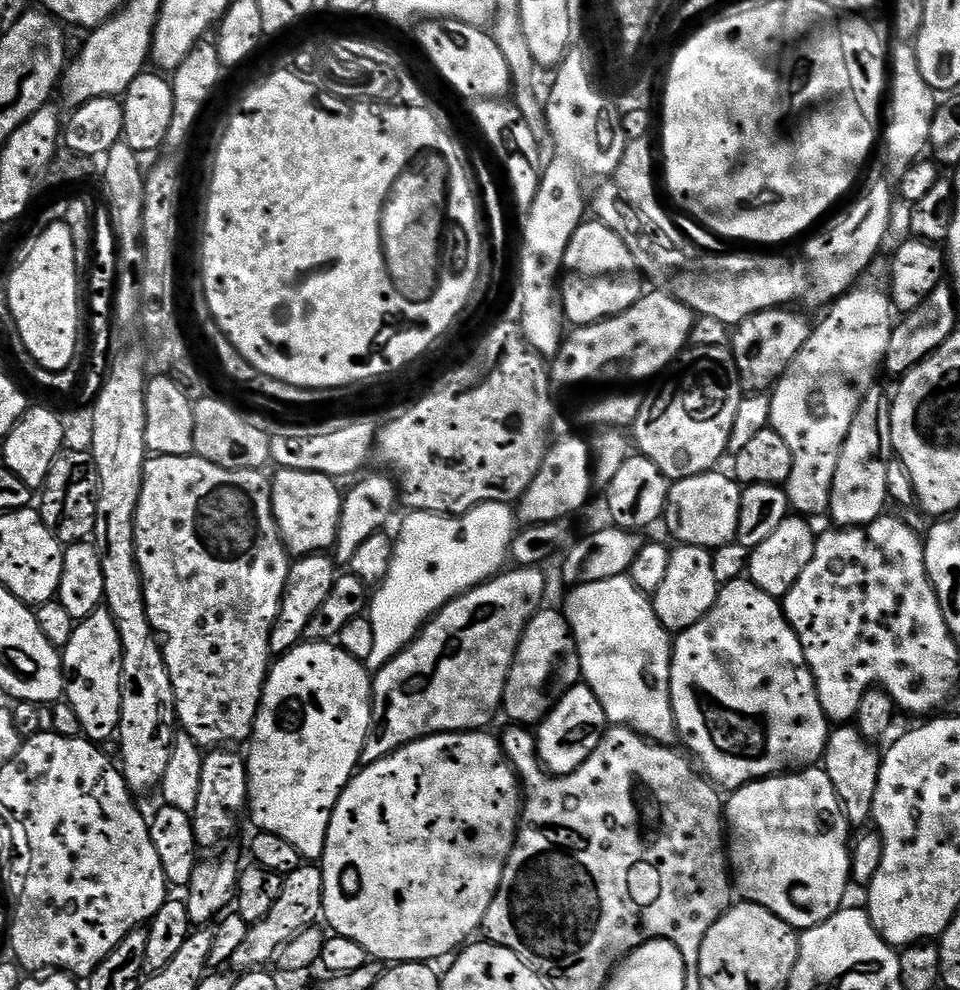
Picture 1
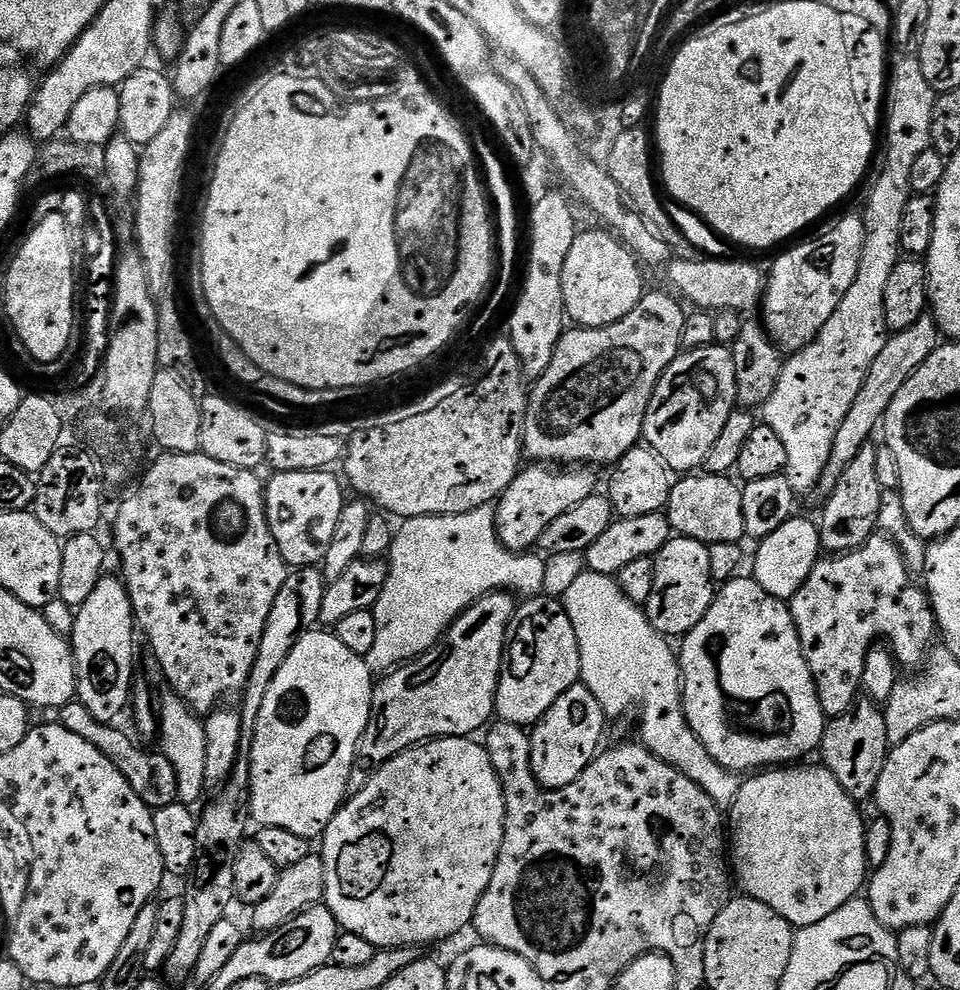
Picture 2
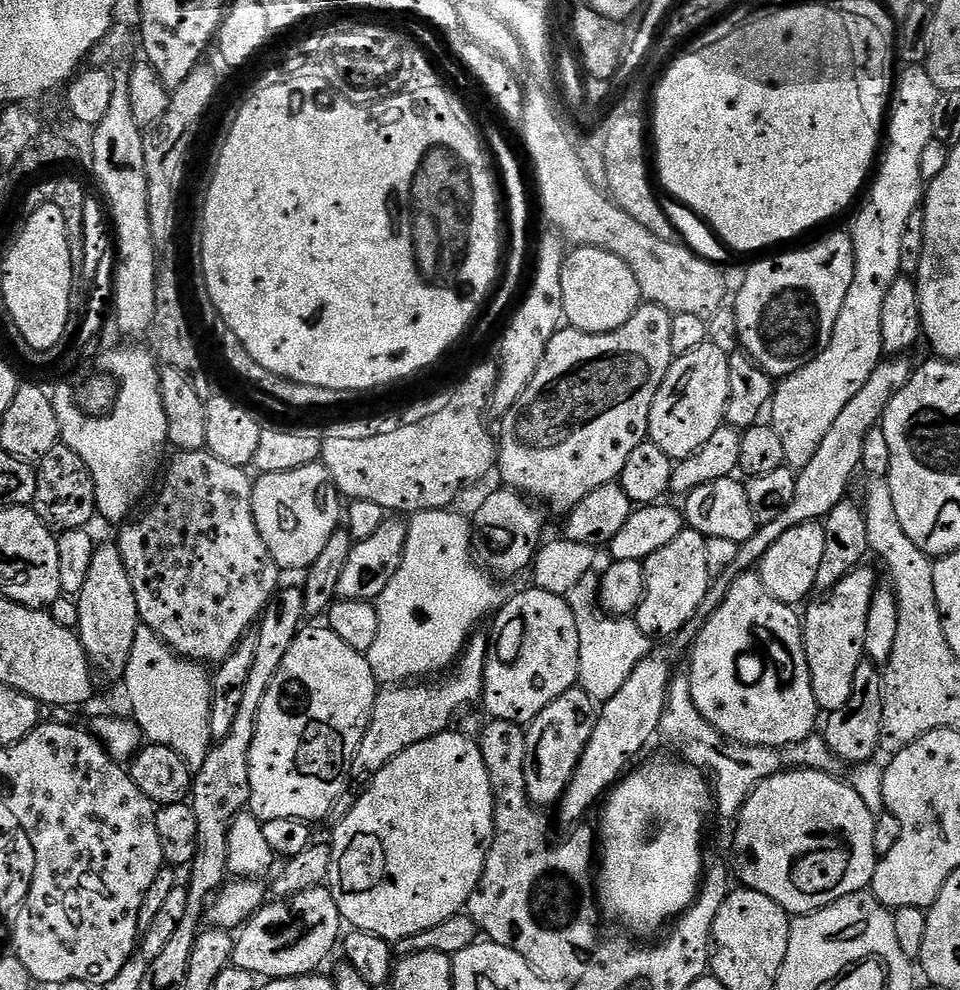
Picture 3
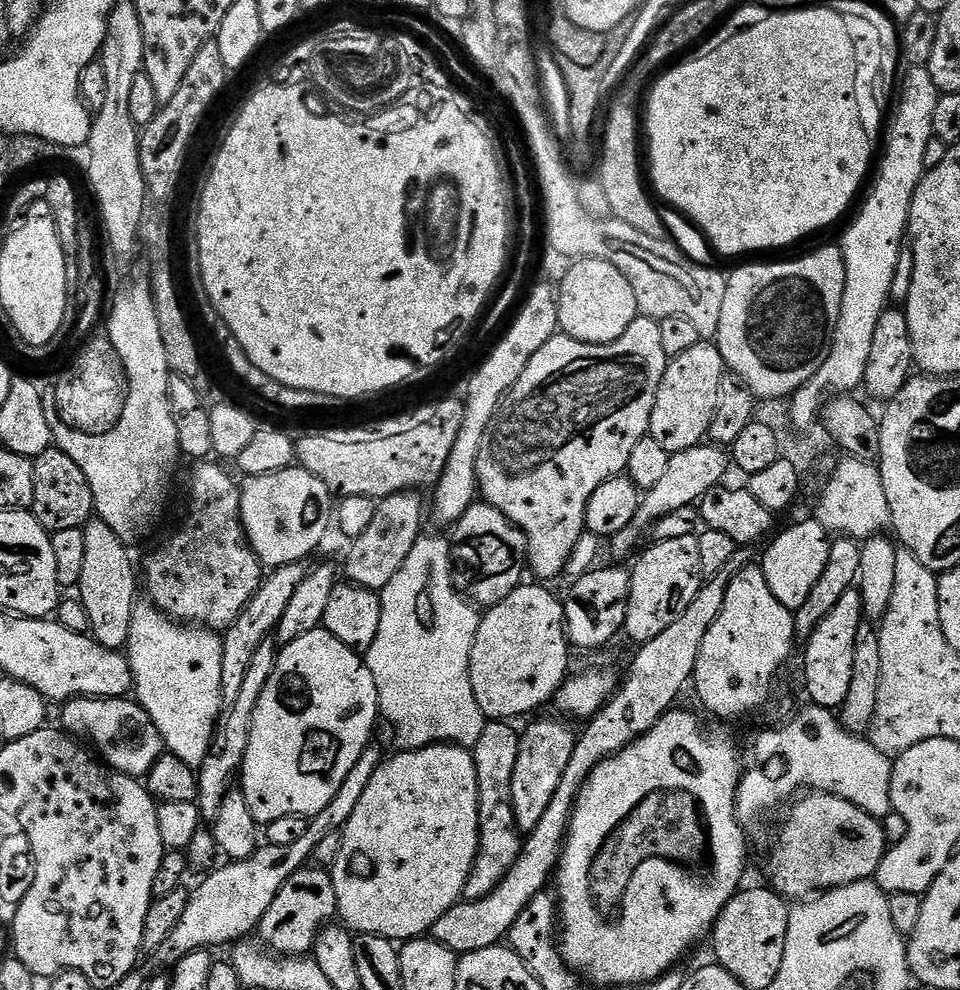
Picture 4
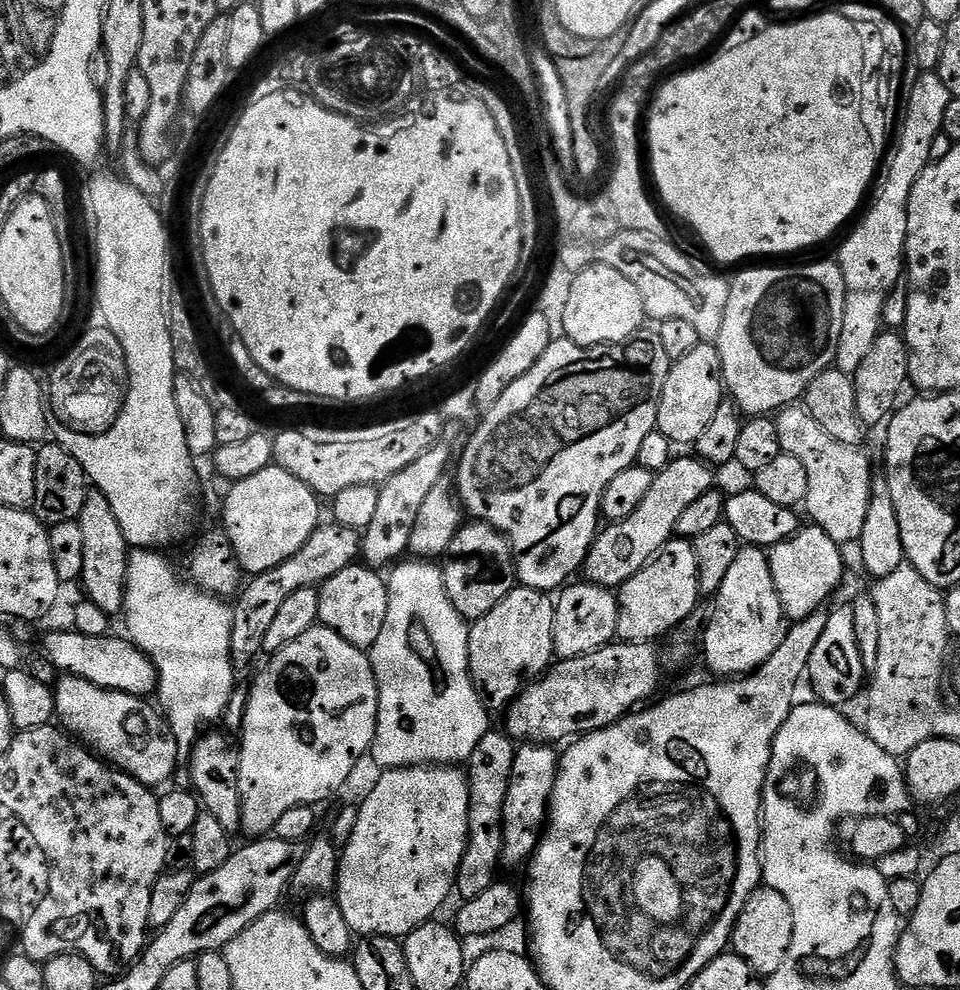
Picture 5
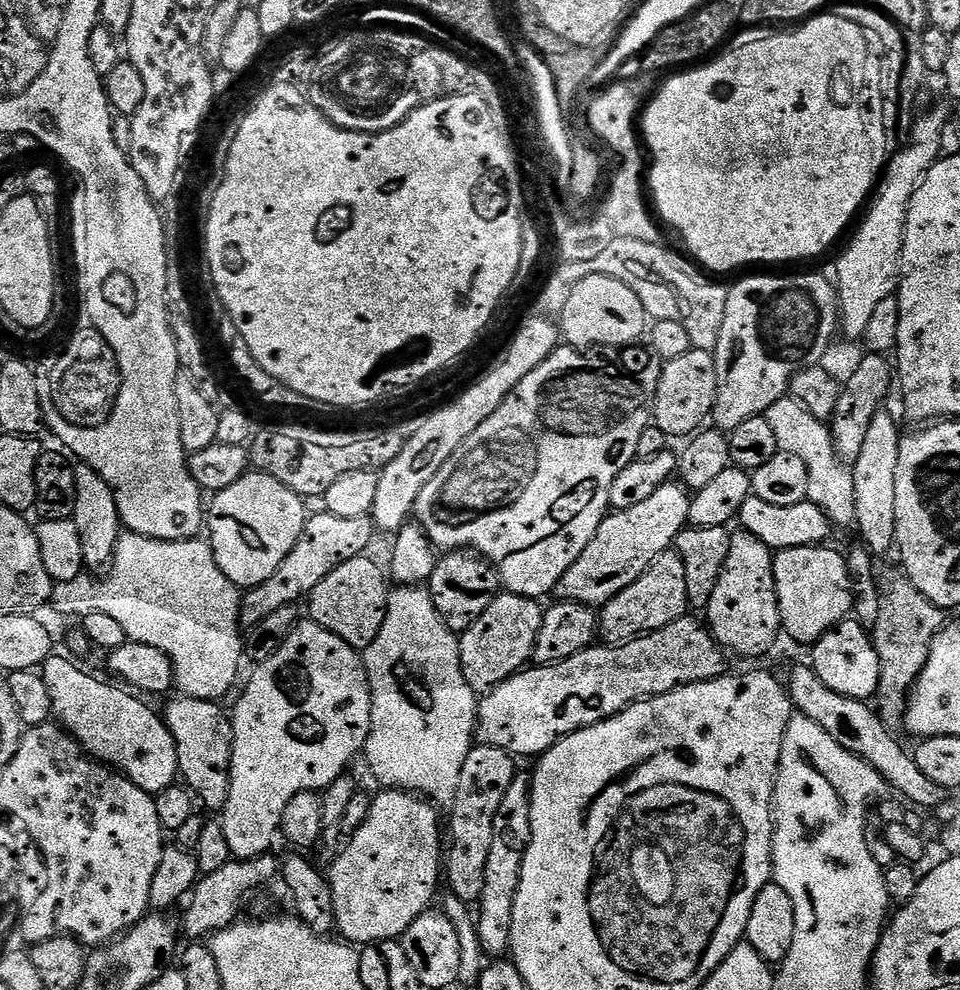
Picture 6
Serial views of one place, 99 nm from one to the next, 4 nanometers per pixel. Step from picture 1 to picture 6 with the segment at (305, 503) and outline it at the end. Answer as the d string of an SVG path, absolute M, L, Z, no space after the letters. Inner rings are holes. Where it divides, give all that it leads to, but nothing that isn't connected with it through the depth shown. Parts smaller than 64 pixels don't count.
M259 470L249 471L234 486L215 493L206 508L206 536L212 545L212 553L226 578L241 590L256 588L266 582L282 566L282 558L294 550L304 529L306 511L305 501L297 492L291 492L282 482Z

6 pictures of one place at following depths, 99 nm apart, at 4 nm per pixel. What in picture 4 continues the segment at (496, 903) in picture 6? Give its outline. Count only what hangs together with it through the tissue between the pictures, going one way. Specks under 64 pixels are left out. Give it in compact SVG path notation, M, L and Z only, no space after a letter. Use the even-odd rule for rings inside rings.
M555 719L536 720L528 729L520 732L518 763L514 766L512 783L512 805L516 824L524 834L538 826L546 806L550 806L550 798L554 798L554 790L558 790L558 782L562 782L562 774L566 774L570 754L574 754L577 733L572 732L573 725L563 719Z

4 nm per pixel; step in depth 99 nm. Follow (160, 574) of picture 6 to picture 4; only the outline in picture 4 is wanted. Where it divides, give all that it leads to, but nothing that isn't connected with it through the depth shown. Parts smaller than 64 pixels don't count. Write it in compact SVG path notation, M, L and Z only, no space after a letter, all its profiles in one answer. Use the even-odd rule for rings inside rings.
M151 602L137 603L126 645L126 655L132 671L134 699L150 714L158 734L162 734L165 749L186 762L186 766L199 770L212 745L212 735L222 716L222 646L223 639L215 631L199 626L185 626L172 619Z

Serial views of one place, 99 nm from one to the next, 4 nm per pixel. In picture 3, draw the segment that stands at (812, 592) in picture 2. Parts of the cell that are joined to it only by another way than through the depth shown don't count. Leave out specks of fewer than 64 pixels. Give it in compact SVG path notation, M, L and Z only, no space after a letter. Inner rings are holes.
M868 566L855 568L834 590L820 598L817 604L807 605L808 613L803 613L802 627L804 630L804 649L806 650L806 662L810 670L810 682L814 690L817 709L831 714L837 712L842 706L846 706L846 698L850 698L850 686L854 682L854 670L858 670L858 662L865 659L864 639L866 638L866 614L870 614L870 602L874 598L878 587L878 581Z

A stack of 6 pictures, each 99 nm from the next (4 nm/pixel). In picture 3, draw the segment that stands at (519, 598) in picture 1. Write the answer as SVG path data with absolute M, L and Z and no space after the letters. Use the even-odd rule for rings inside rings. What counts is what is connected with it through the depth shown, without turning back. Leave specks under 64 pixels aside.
M473 635L469 639L460 659L456 661L456 676L445 675L441 684L412 682L407 686L388 686L377 695L372 707L372 716L368 719L368 729L365 730L356 756L352 760L353 773L365 772L365 777L368 778L375 776L394 758L398 758L402 750L410 750L410 746L426 738L449 731L453 727L452 719L468 710L463 708L481 703L488 657L488 636L480 635Z

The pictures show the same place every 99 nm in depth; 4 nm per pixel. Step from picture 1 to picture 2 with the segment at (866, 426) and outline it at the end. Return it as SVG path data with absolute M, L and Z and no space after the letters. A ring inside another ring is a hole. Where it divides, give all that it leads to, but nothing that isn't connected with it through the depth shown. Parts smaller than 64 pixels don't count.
M869 446L858 450L858 456L838 480L838 486L823 501L824 513L818 516L820 529L820 547L825 553L839 554L853 552L868 541L871 536L877 535L880 522L880 503L882 489L878 482L878 454L876 448Z

